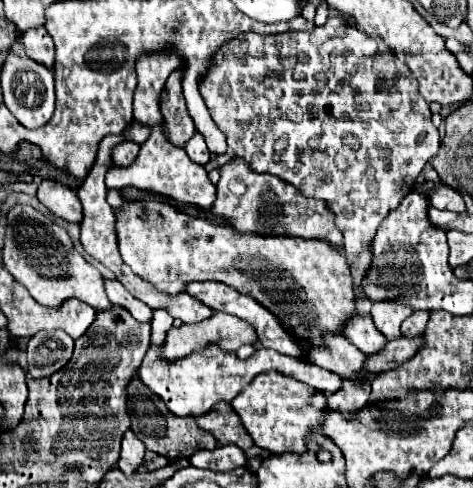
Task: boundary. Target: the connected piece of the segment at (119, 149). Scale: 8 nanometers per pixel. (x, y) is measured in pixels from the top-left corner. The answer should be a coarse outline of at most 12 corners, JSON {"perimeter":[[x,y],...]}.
{"perimeter":[[123,141],[113,147],[115,165],[129,165],[139,153],[137,143]]}

